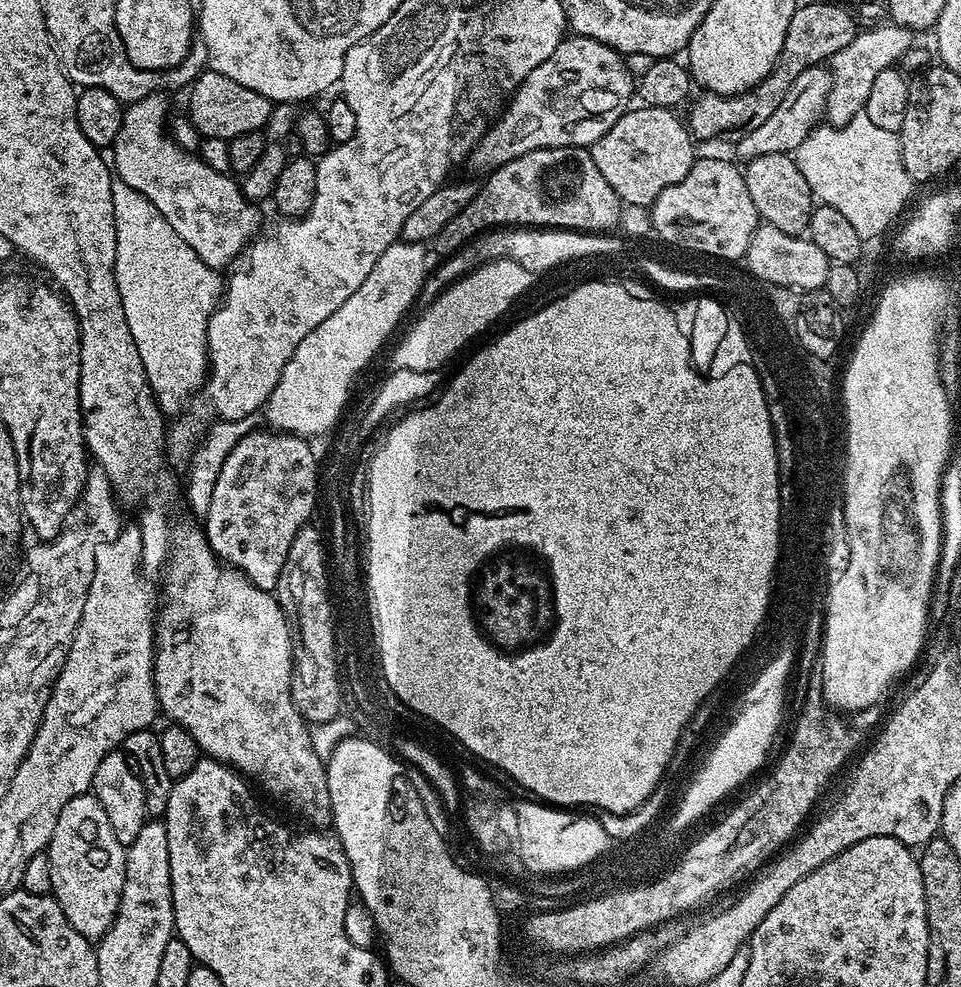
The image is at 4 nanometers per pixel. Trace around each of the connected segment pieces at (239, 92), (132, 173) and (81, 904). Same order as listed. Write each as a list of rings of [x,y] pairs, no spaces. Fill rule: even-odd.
[[[211,70],[201,72],[187,92],[187,119],[192,121],[192,125],[204,138],[222,138],[229,141],[242,134],[259,132],[268,124],[274,107],[273,101],[258,94],[258,90],[250,90],[250,86],[242,86],[242,82],[234,82],[234,78],[226,78]]]
[[[151,92],[146,98],[131,101],[125,107],[124,117],[122,118],[122,130],[118,130],[118,138],[110,146],[110,164],[114,169],[115,175],[126,186],[134,186],[138,194],[150,198],[154,206],[158,206],[162,218],[174,226],[178,233],[178,238],[186,242],[186,246],[206,266],[217,270],[224,270],[224,267],[235,265],[239,261],[243,251],[257,239],[260,228],[260,212],[253,201],[247,199],[239,183],[228,172],[214,170],[199,155],[182,150],[176,145],[175,139],[170,135],[168,124],[168,100],[167,95],[160,92]]]
[[[91,794],[76,796],[58,814],[58,826],[46,849],[50,862],[51,895],[62,906],[62,914],[88,940],[98,942],[110,930],[122,898],[126,874],[125,845],[114,838],[114,829],[102,802]]]

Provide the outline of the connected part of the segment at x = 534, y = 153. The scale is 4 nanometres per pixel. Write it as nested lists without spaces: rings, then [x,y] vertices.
[[[539,148],[522,154],[522,158],[514,158],[506,162],[502,167],[495,169],[492,176],[483,185],[476,189],[476,197],[458,214],[442,226],[442,230],[436,235],[434,247],[437,257],[451,256],[459,250],[463,244],[467,244],[473,236],[480,235],[485,230],[491,230],[497,226],[539,226],[544,230],[580,229],[581,227],[599,228],[603,225],[607,230],[612,230],[619,225],[622,211],[622,201],[618,194],[602,178],[598,166],[594,166],[594,158],[588,148]]]

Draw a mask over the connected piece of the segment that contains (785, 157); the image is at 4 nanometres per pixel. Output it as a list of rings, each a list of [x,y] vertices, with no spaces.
[[[786,152],[762,154],[747,161],[742,171],[746,190],[750,190],[750,198],[754,201],[756,213],[760,215],[761,221],[770,226],[778,226],[778,230],[791,236],[804,236],[812,217],[814,197],[802,170],[798,170],[795,159]]]

